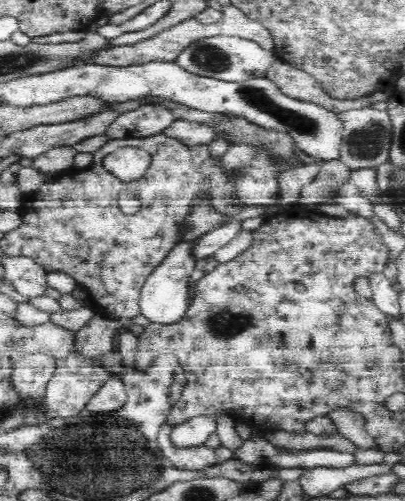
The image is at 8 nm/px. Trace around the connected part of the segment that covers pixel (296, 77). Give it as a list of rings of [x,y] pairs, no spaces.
[[[279,60],[273,64],[266,78],[273,80],[288,96],[317,104],[337,115],[345,111],[363,108],[367,104],[367,100],[377,103],[385,102],[385,98],[387,98],[387,94],[379,91],[373,92],[367,98],[359,98],[359,100],[334,98],[325,91],[323,86],[319,85],[319,82],[311,74]]]

